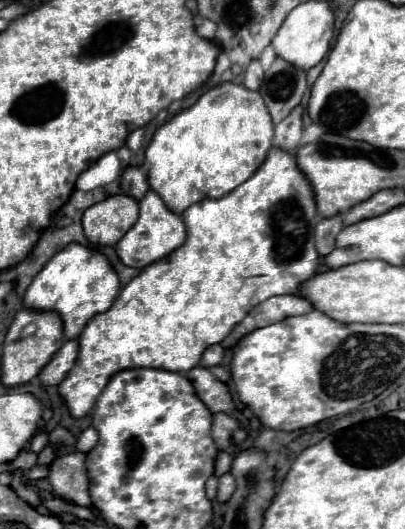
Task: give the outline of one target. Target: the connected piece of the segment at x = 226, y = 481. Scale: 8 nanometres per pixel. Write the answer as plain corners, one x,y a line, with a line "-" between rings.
231,473
221,475
221,477
219,477
217,499
219,499
221,503
225,503
225,501
227,501
227,499
233,495
233,491
235,491
235,479
233,479
233,475
231,475

